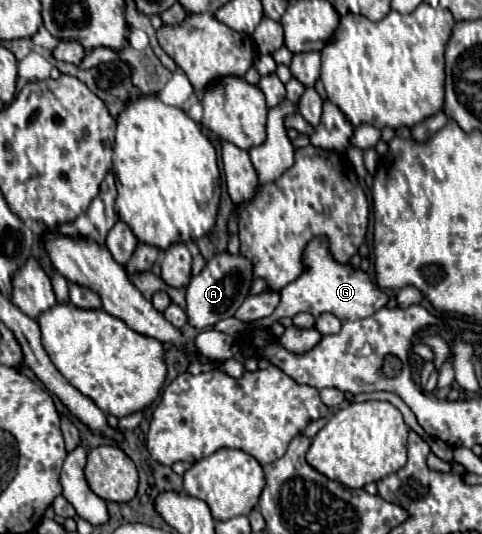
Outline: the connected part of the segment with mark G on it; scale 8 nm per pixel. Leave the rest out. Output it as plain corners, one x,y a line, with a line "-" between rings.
313,238
309,242
303,262
307,266
307,272
303,272
297,280
293,280
279,292
279,296
281,296
279,306
275,308
275,312
271,316
255,321
256,328
270,328
281,318
285,318
285,316
293,318
299,312
309,312
313,316
331,312
339,320
357,320
357,318
371,316
373,312
383,308
389,300
389,296
383,290
379,290
377,284
373,284
365,272
353,270
349,264
335,262
329,254
329,246
327,246
325,238

